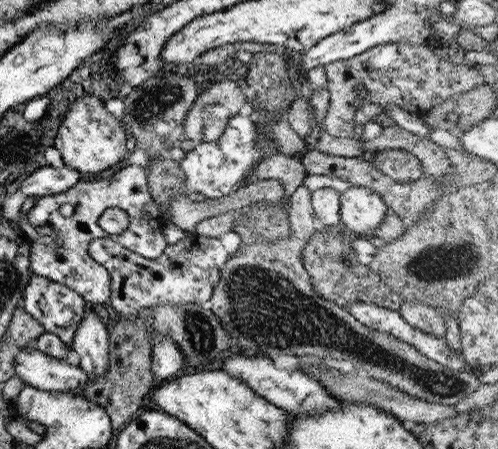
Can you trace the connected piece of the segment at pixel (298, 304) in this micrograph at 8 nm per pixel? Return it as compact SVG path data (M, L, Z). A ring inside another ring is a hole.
M304 185L285 199L292 233L288 240L280 242L278 250L270 252L270 246L265 244L260 252L258 243L240 246L236 255L229 257L221 270L221 277L215 284L208 306L231 340L242 352L268 356L275 361L292 360L296 358L300 344L310 344L316 346L318 354L352 362L352 369L380 380L388 387L394 386L433 403L455 406L470 396L481 385L477 371L450 370L430 360L411 344L387 332L366 328L354 318L351 310L346 312L334 302L322 300L316 294L310 275L304 268L301 251L317 231L310 200L312 192Z

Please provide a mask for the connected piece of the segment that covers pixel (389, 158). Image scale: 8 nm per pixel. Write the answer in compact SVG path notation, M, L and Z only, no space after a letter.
M403 149L377 152L372 164L378 171L398 183L415 184L423 177L420 160Z

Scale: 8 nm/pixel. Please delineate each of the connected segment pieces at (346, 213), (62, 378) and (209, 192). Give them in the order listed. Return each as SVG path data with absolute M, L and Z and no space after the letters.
M350 187L340 196L341 227L354 237L370 234L378 228L389 208L376 192L364 187Z
M33 347L20 350L15 362L15 375L19 376L26 386L85 397L89 375L79 366L48 356Z
M238 114L229 118L225 131L218 140L200 142L195 146L179 163L186 175L184 188L187 193L200 193L212 200L246 188L247 178L255 166L272 158L274 154L282 154L276 141L257 132L252 116L242 117Z

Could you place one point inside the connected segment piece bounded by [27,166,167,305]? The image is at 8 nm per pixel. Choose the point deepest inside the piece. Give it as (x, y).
(60, 253)

